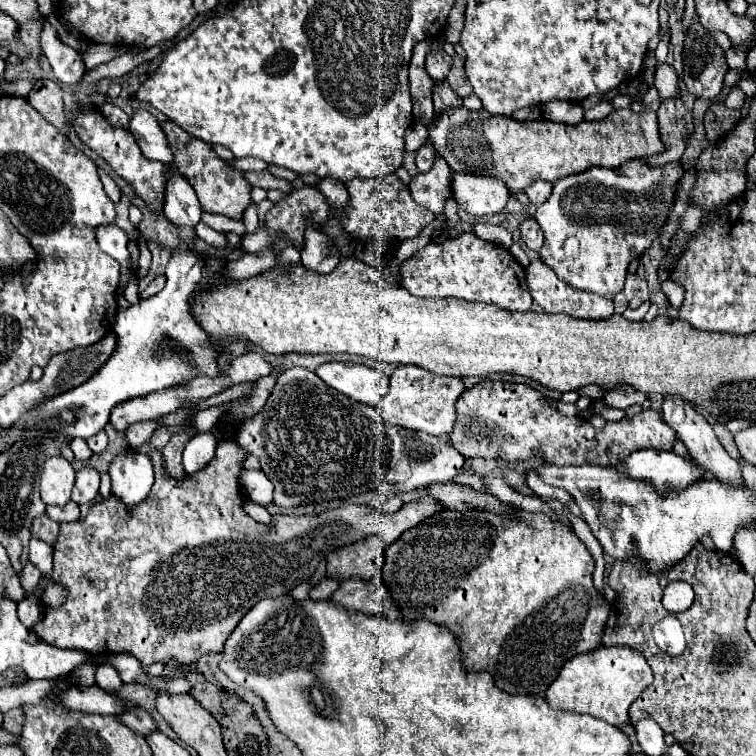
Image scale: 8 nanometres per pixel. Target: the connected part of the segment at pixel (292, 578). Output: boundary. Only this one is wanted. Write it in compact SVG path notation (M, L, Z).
M219 442L217 444L217 452L215 458L201 468L195 474L185 474L183 480L175 480L173 476L169 476L165 472L165 460L161 450L153 450L147 452L147 456L153 460L153 470L155 470L155 484L149 492L149 496L135 506L125 506L123 502L119 502L115 496L109 496L107 500L95 502L87 516L69 524L61 524L59 536L57 536L57 544L53 548L53 570L51 570L51 580L61 584L67 590L67 600L61 606L45 606L45 614L43 618L33 626L33 632L45 640L47 644L57 644L57 648L69 648L69 650L81 650L81 652L93 652L93 654L101 654L101 652L129 652L133 654L141 666L151 666L155 662L175 662L179 666L189 666L195 664L201 656L211 654L211 652L221 652L229 632L233 632L233 628L237 626L237 622L241 620L241 616L245 616L245 612L249 612L249 608L253 604L257 604L261 598L269 598L269 596L281 596L281 594L289 594L291 588L295 588L299 582L305 582L313 576L317 564L323 560L323 556L327 556L329 552L333 552L333 548L341 548L345 544L353 544L353 540L363 540L365 536L373 536L377 534L385 546L391 546L401 532L417 526L421 520L433 516L435 512L441 510L439 502L435 502L429 496L421 496L417 500L411 500L407 504L401 506L401 510L393 512L393 514L383 514L379 510L373 510L369 506L339 506L335 510L327 510L321 514L303 514L303 516L289 516L289 514L277 514L273 516L273 524L259 524L255 522L251 516L247 516L241 508L241 494L239 494L239 484L237 484L237 476L239 476L239 462L243 460L245 452L241 452L241 448L237 448L235 442Z

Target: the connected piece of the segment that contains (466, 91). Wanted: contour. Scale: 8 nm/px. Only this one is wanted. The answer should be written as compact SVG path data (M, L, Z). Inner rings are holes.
M455 54L455 56L453 56L453 62L451 62L451 70L449 70L449 74L447 74L447 82L451 84L451 88L453 88L461 98L473 94L471 84L469 84L469 80L467 80L467 76L465 76L463 64L465 64L463 58L461 58L459 54Z

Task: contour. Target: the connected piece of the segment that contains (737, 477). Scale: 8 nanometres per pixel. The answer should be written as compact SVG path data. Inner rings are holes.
M663 396L661 408L663 408L663 420L675 430L677 438L687 446L689 454L705 468L705 476L721 476L721 480L733 480L733 484L743 484L739 462L727 454L723 444L717 440L711 424L693 408L691 402L679 396Z

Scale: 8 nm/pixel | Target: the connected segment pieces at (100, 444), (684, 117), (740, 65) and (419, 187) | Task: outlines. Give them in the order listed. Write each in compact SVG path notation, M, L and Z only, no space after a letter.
M101 430L101 432L95 434L95 436L91 436L91 438L87 440L87 444L89 444L89 448L91 448L95 454L103 452L103 450L107 448L107 434L105 434L105 430Z
M661 100L657 118L659 118L659 134L665 148L661 154L655 154L645 160L649 164L663 166L683 156L687 148L687 138L695 132L695 122L693 122L691 112L685 108L681 100Z
M731 48L725 52L725 56L727 56L729 68L737 68L737 70L745 68L745 56L747 56L745 48Z
M437 156L433 160L433 168L425 174L413 176L409 190L411 196L419 200L421 206L429 208L435 214L441 214L445 210L447 200L453 196L451 194L451 168L445 164L443 156Z

